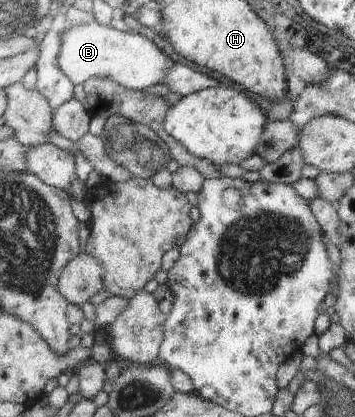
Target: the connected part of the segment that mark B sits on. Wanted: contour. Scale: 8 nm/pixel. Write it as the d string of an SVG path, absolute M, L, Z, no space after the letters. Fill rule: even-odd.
M95 22L67 30L58 56L58 67L71 79L73 86L83 84L91 77L111 77L125 88L140 91L161 83L172 68L172 62L158 42L131 30L123 32Z

